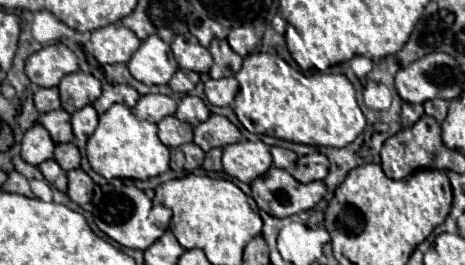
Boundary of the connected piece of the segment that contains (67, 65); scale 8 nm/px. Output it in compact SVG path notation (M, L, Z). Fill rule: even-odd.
M65 44L47 46L31 54L25 62L25 74L29 76L29 80L43 88L57 86L63 76L77 70L77 56Z

